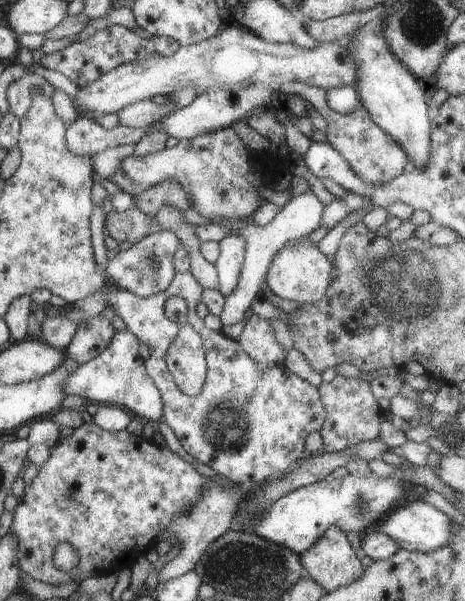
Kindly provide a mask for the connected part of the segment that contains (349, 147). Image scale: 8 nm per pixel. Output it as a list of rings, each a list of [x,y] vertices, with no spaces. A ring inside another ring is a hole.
[[[288,82],[276,89],[282,97],[292,93],[310,103],[325,121],[322,131],[325,133],[325,143],[334,148],[350,166],[352,173],[362,181],[373,184],[383,184],[400,175],[408,168],[409,159],[403,147],[395,139],[370,119],[367,111],[360,106],[348,113],[334,111],[327,103],[326,91],[302,82]]]

